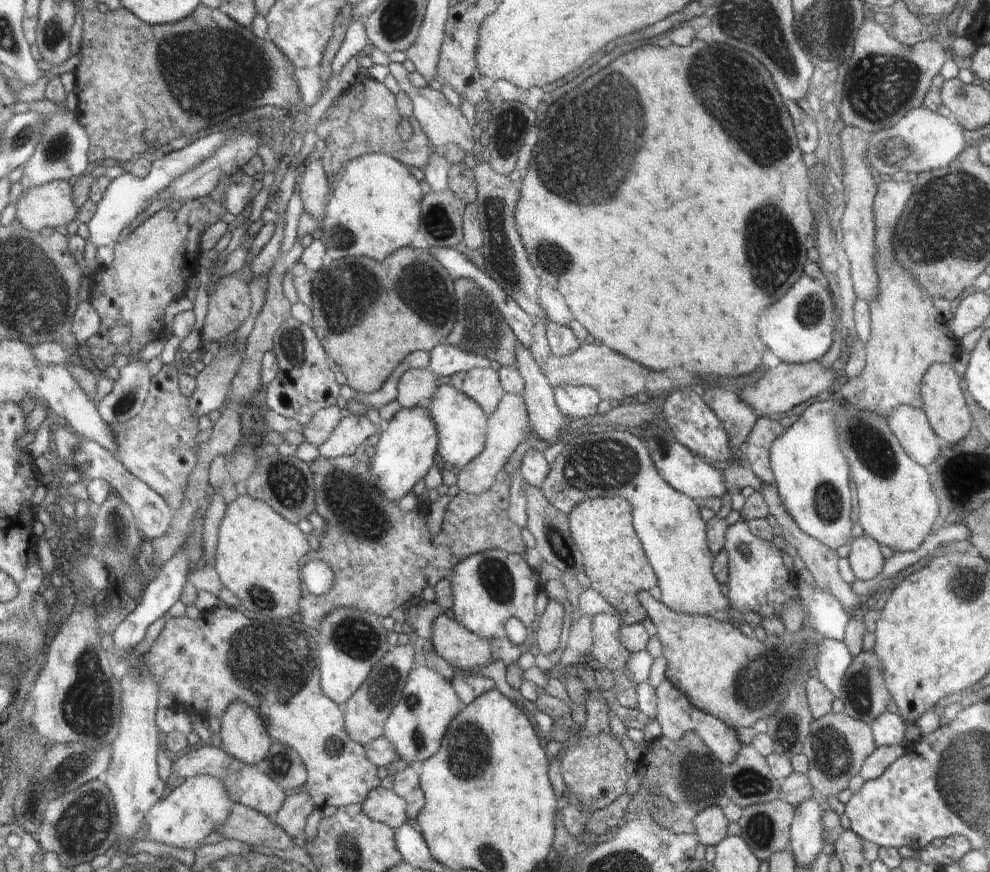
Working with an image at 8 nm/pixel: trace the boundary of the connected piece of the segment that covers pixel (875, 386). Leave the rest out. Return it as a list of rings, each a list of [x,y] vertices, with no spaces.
[[[883,178],[874,202],[876,214],[876,274],[880,276],[880,288],[876,298],[868,303],[872,333],[866,344],[866,364],[861,373],[841,384],[836,395],[841,401],[876,412],[880,416],[892,416],[896,408],[904,405],[923,409],[923,377],[936,362],[949,364],[958,350],[957,338],[933,306],[930,296],[916,284],[916,280],[894,260],[892,230],[910,200],[912,186],[908,182],[894,182]]]

